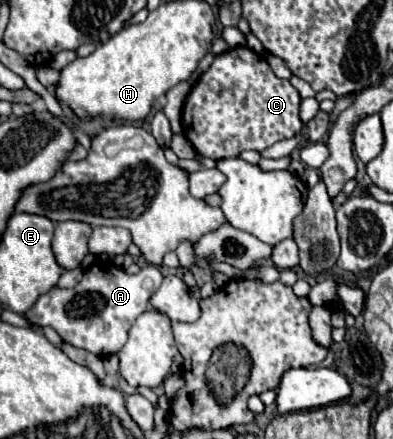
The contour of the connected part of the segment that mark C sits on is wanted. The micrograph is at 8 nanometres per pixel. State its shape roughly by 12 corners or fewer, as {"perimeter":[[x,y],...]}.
{"perimeter":[[247,46],[219,54],[181,126],[213,160],[301,130],[299,92]]}

